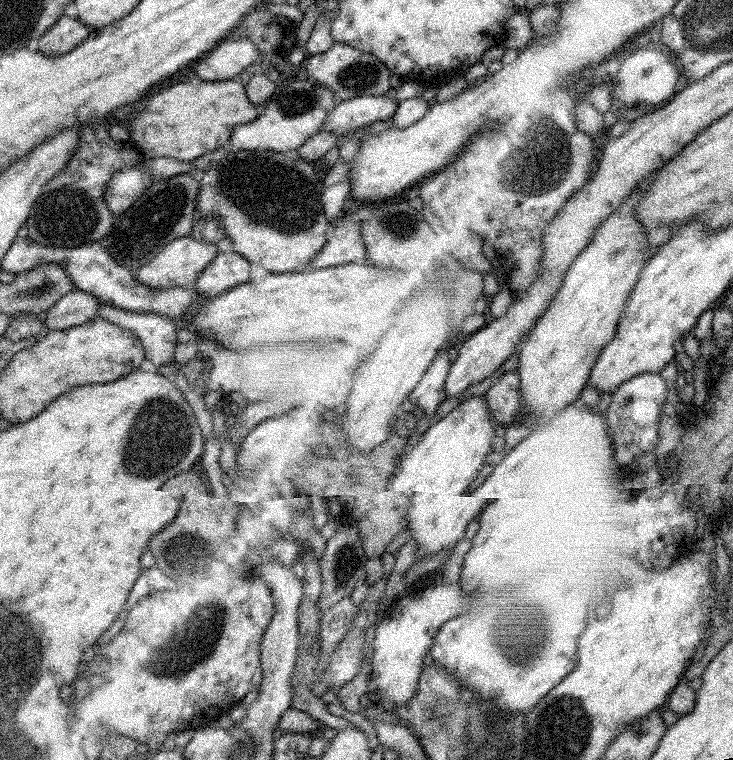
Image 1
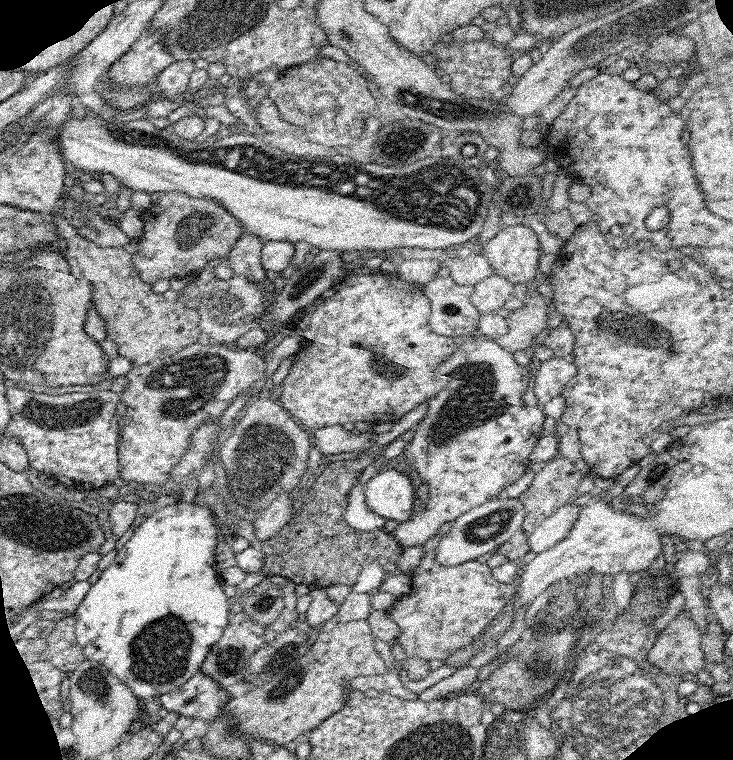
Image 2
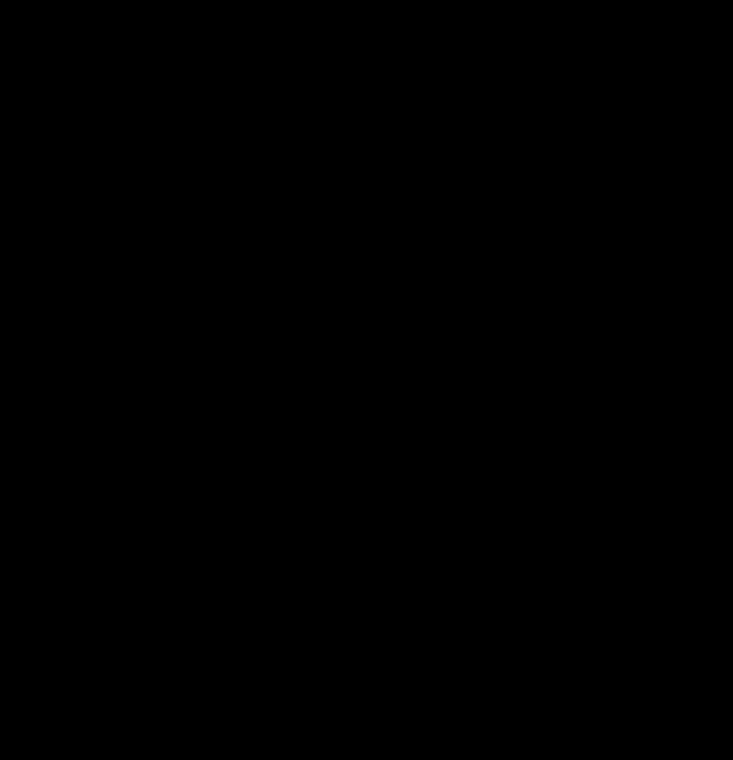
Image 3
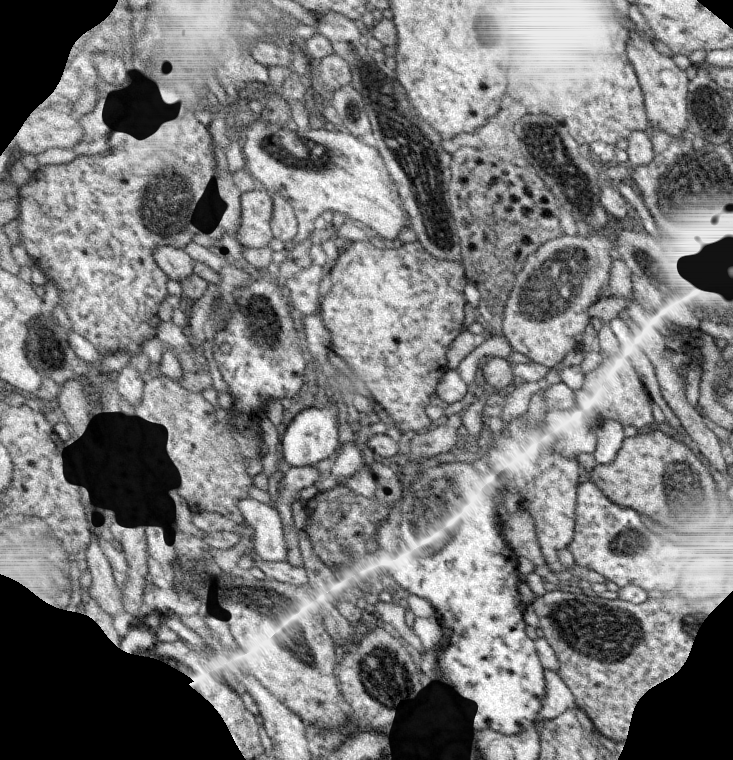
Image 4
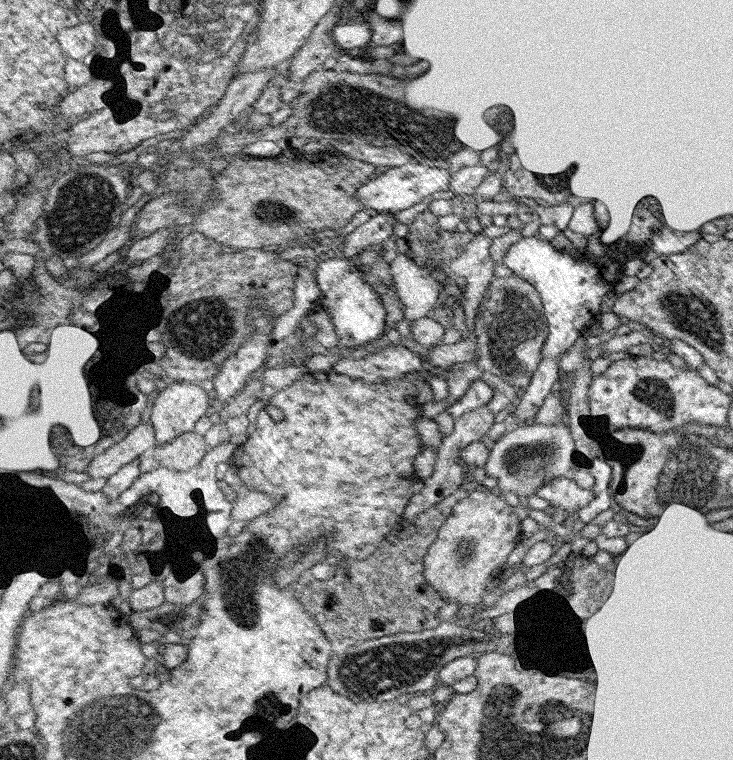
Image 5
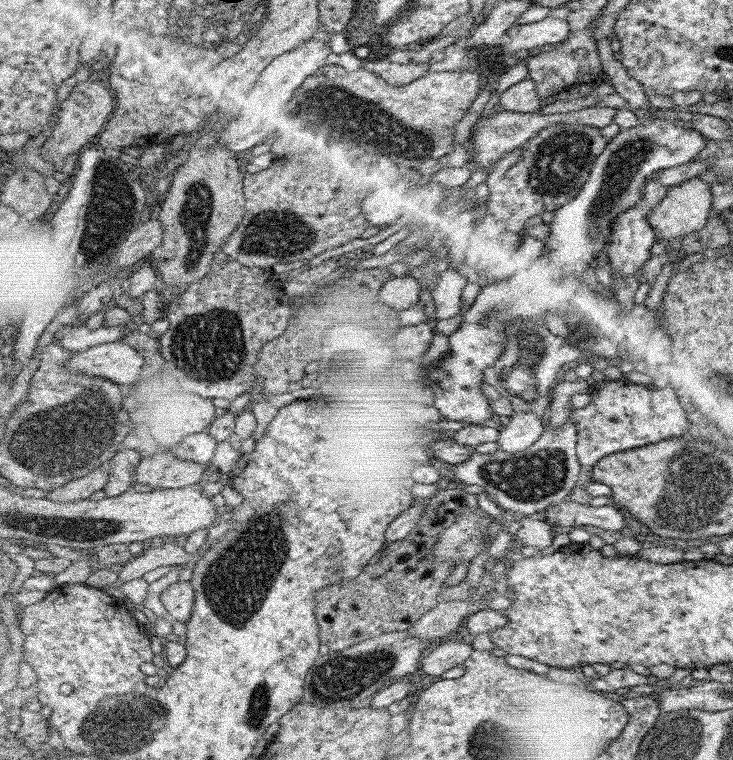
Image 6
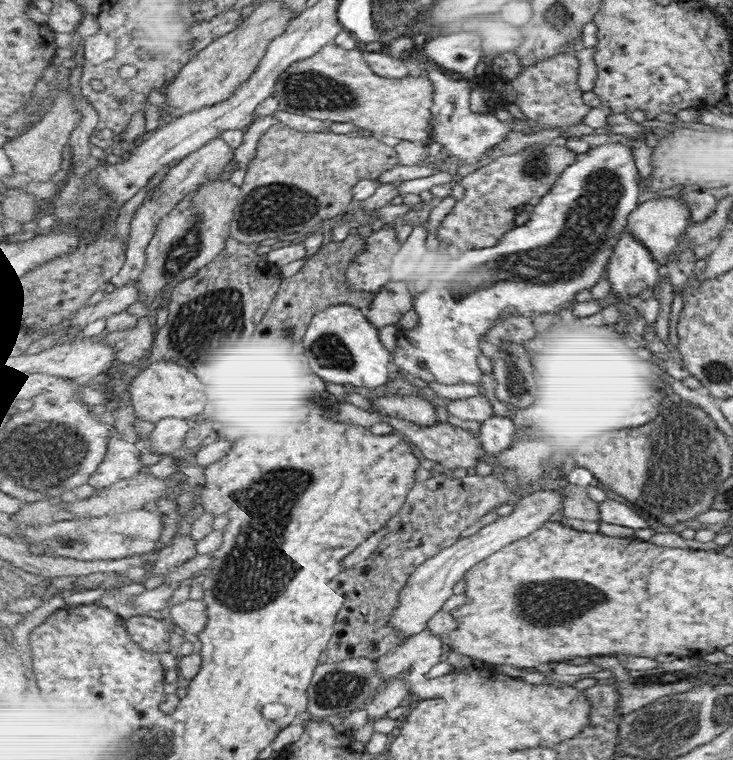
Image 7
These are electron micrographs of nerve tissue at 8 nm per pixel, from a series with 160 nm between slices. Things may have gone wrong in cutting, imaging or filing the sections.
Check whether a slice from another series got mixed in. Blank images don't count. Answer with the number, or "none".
1

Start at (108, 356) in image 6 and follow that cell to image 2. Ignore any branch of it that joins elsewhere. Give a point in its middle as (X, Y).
(553, 374)

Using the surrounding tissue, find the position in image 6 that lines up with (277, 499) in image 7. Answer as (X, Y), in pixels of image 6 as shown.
(284, 508)

